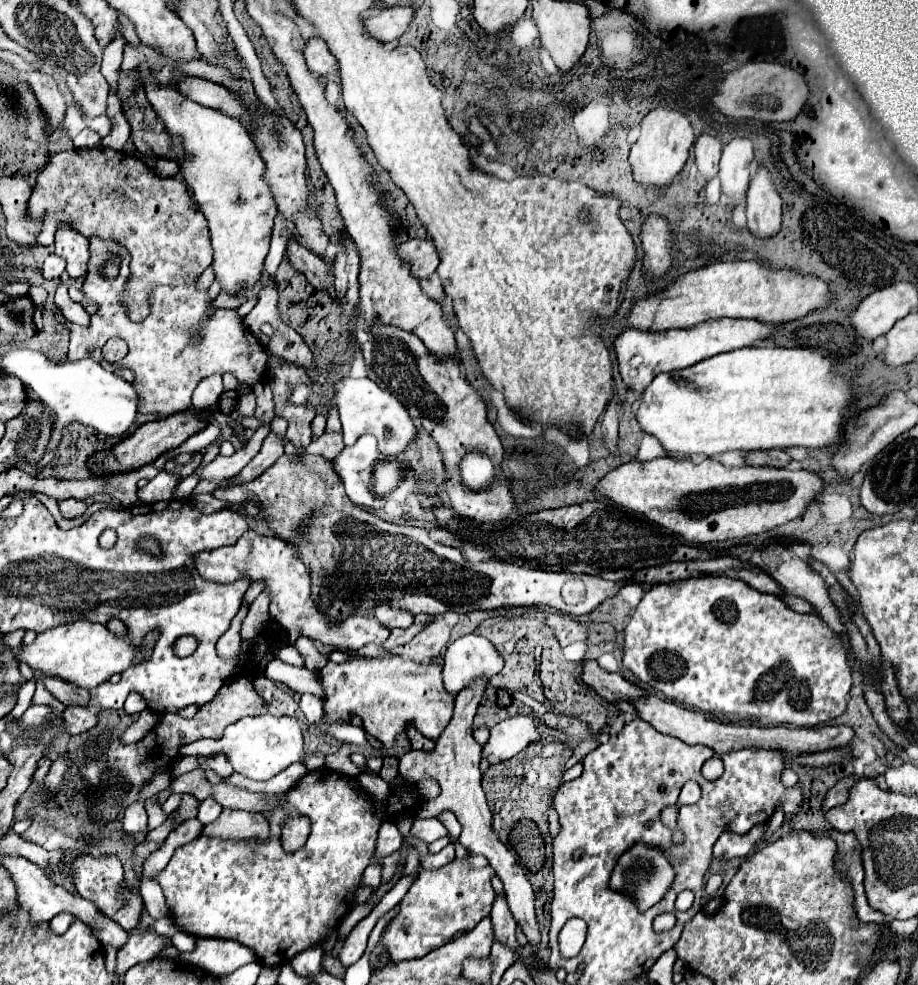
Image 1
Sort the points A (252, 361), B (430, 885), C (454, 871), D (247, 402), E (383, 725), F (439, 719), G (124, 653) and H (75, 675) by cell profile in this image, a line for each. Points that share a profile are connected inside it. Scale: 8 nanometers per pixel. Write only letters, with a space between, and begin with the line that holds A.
A
B C
D
E F
G H

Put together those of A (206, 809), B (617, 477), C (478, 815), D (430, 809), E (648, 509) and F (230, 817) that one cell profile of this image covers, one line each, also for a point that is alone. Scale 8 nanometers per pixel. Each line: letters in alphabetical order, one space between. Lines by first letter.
A
B E
C D
F

